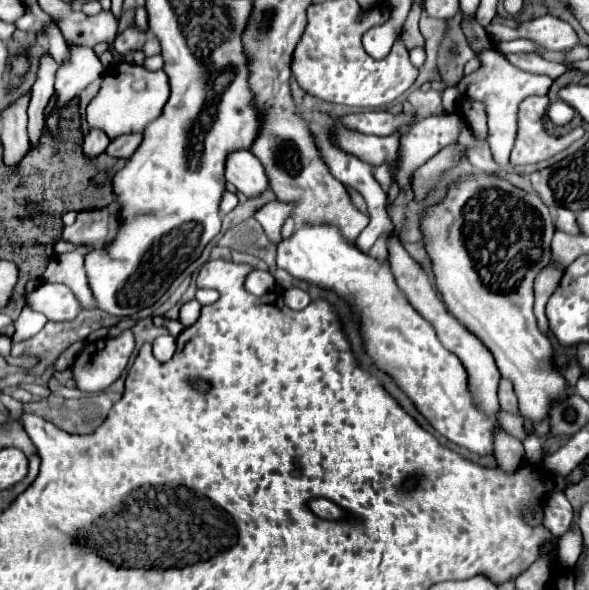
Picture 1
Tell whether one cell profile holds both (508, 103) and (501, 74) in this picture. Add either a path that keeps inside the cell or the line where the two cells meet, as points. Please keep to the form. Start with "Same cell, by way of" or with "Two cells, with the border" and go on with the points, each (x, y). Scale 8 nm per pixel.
Same cell, by way of (505, 89)

